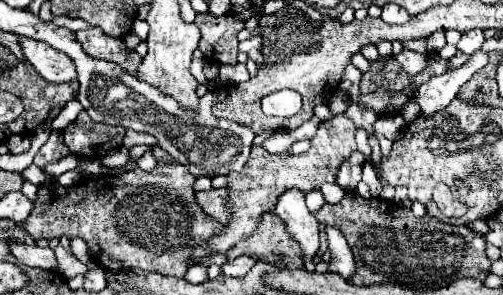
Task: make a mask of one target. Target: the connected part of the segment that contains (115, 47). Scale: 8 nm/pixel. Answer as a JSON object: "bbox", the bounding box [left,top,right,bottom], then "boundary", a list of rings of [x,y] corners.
{"bbox":[75,27,142,75],"boundary":[[[89,27],[89,29],[77,31],[75,37],[81,43],[81,47],[85,51],[89,51],[91,57],[113,61],[113,63],[121,65],[125,71],[129,71],[131,75],[137,73],[137,67],[141,65],[142,61],[141,55],[135,51],[129,51],[125,47],[123,39],[113,39],[113,37],[105,35],[99,27]]]}

